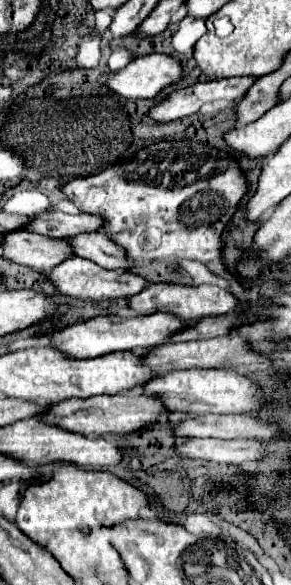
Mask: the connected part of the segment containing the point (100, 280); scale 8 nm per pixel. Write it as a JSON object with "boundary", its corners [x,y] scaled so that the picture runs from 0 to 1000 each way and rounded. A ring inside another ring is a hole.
{"boundary":[[[247,436],[234,439],[227,446],[213,446],[206,453],[192,453],[179,463],[151,467],[158,477],[179,484],[179,491],[213,501],[213,504],[234,504],[234,508],[254,508],[254,511],[351,511],[351,508],[447,508],[460,501],[481,501],[481,494],[495,494],[509,484],[481,474],[481,470],[460,470],[460,467],[440,467],[426,463],[419,470],[399,467],[399,463],[371,463],[344,453],[330,453],[323,446],[309,443],[289,443],[289,439],[268,439],[268,436]]]}

